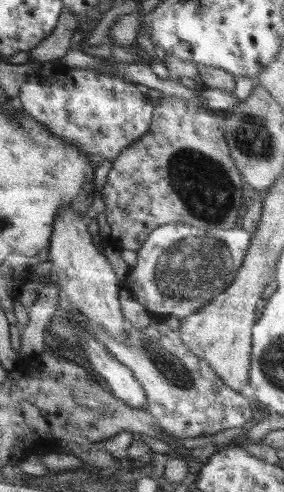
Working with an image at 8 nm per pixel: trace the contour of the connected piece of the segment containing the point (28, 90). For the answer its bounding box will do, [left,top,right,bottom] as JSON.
[19,68,153,169]

